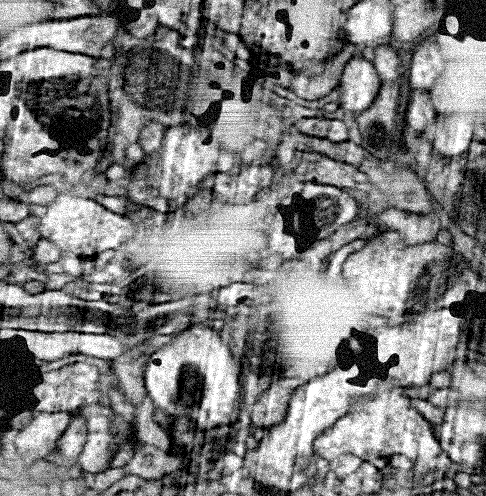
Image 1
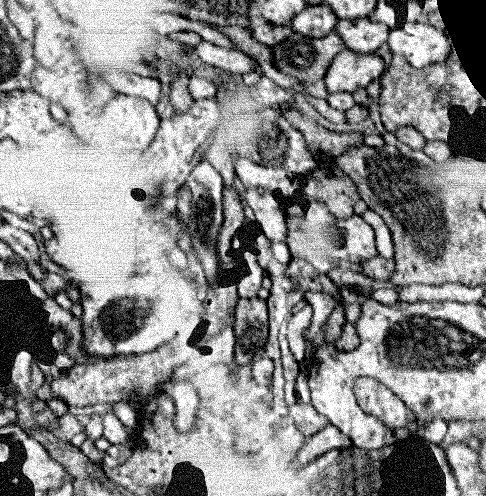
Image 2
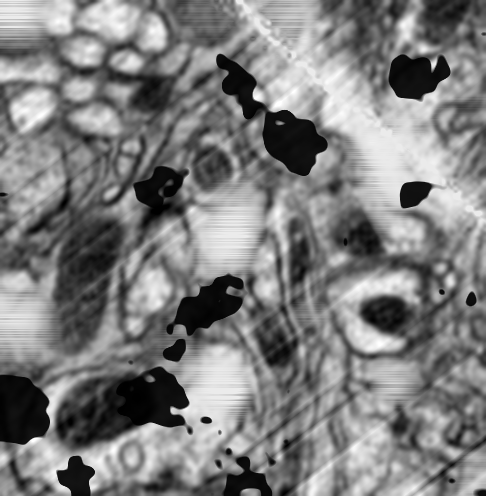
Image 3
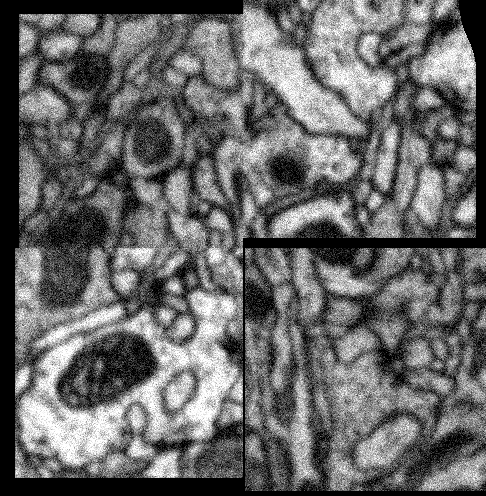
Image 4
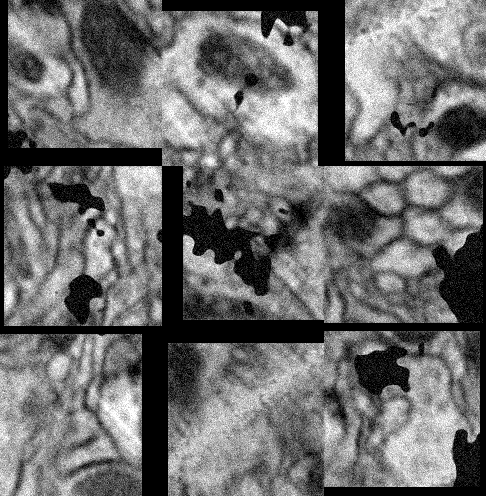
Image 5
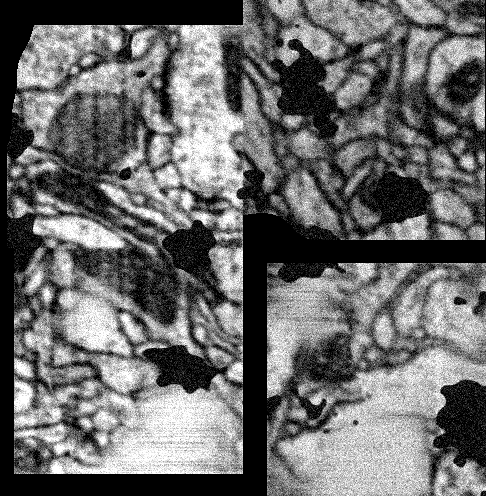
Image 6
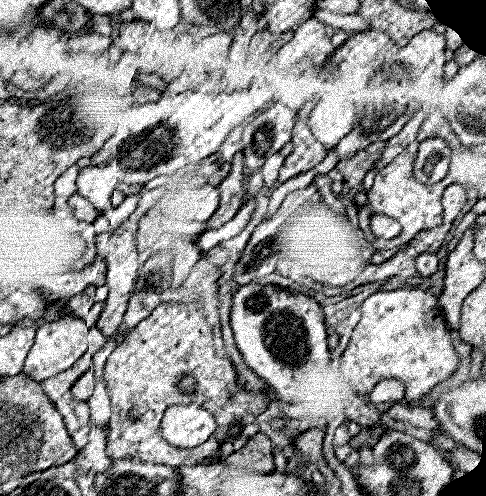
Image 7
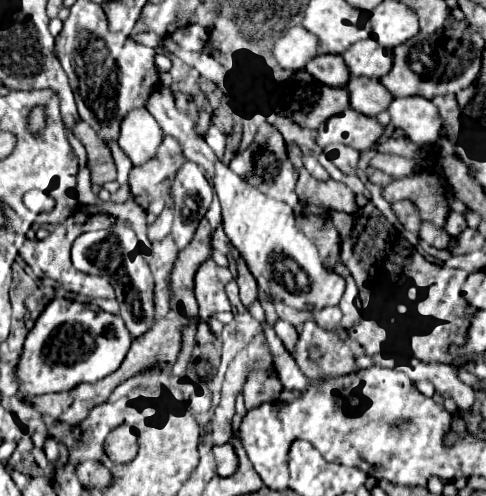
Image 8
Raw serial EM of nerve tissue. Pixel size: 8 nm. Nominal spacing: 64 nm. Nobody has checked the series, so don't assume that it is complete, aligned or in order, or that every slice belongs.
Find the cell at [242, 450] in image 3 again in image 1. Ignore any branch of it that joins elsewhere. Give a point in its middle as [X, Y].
[44, 253]

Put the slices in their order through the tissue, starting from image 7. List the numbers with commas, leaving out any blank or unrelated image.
7, 8, 5, 2, 4, 3, 6, 1

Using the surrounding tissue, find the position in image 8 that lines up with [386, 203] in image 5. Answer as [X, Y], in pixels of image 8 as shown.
[334, 75]

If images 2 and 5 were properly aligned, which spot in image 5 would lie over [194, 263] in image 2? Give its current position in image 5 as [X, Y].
[51, 234]

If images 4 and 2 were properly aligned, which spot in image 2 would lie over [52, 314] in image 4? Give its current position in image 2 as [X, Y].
[462, 273]

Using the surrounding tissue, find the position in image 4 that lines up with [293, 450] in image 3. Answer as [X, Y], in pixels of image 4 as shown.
[283, 401]

